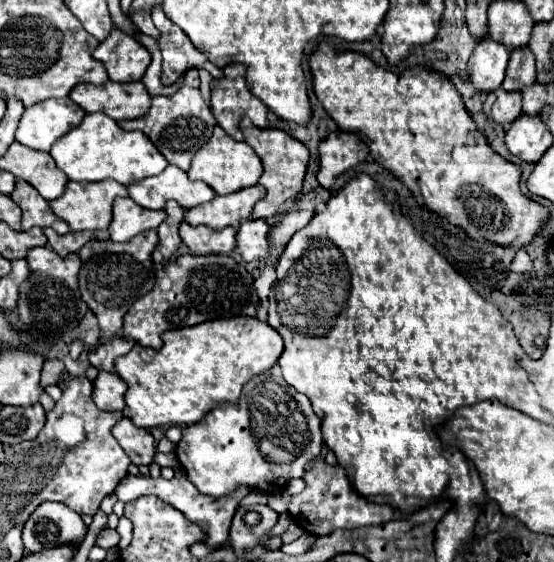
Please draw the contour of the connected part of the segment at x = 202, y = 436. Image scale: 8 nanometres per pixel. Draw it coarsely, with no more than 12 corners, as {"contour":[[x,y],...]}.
{"contour":[[250,397],[184,427],[176,455],[202,495],[280,493],[322,453],[320,419],[290,465],[266,461]]}

